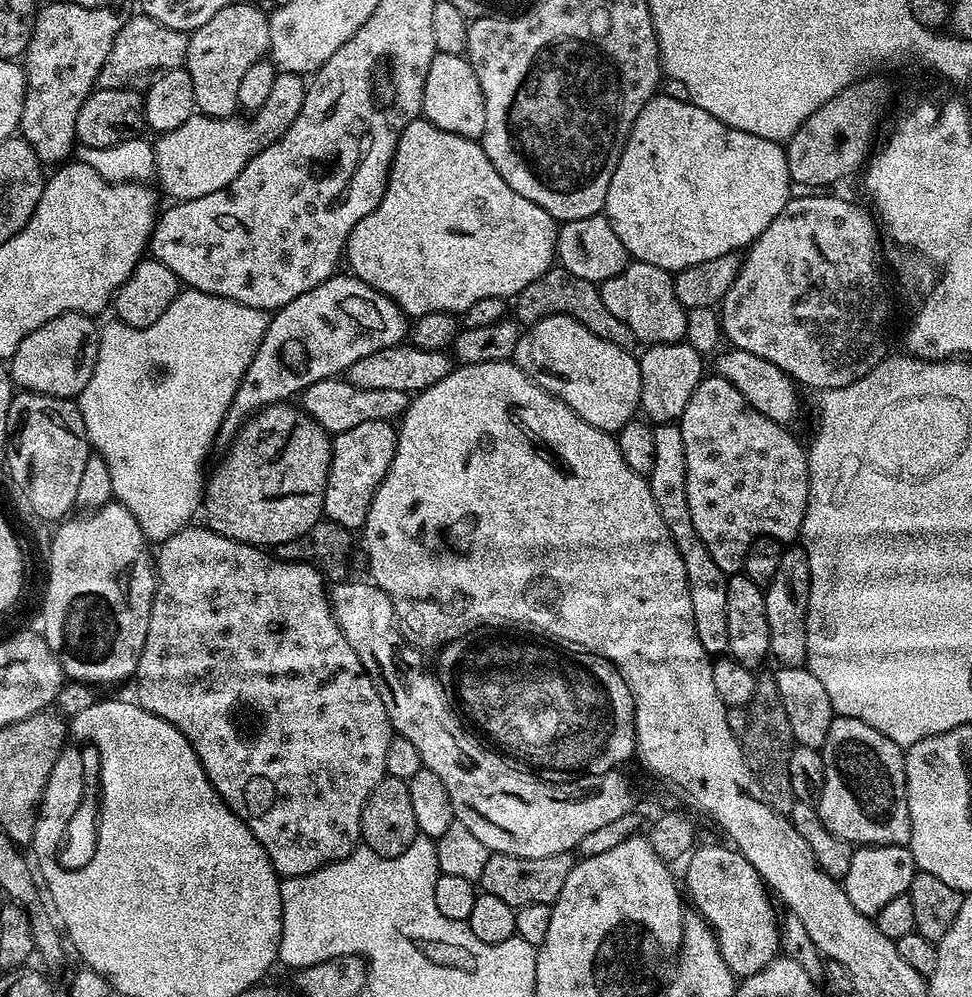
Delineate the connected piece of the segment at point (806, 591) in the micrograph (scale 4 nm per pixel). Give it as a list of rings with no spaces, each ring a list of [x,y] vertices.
[[[802,546],[785,547],[782,562],[774,578],[764,588],[766,622],[770,622],[770,656],[782,668],[803,668],[807,665],[806,610],[810,598],[810,562]]]

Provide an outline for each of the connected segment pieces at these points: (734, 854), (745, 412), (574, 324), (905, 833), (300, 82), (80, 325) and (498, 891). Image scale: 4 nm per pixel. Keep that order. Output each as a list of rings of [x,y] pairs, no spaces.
[[[708,844],[705,848],[697,847],[687,857],[688,892],[699,915],[712,925],[726,966],[730,966],[733,976],[745,978],[760,972],[777,958],[781,951],[782,928],[772,909],[773,897],[760,879],[758,870],[754,870],[754,866],[746,862],[744,855],[735,847],[727,847]]]
[[[715,374],[705,375],[694,394],[690,394],[690,402],[686,402],[686,410],[682,410],[678,423],[682,430],[682,446],[686,446],[686,502],[690,502],[690,518],[694,518],[694,530],[698,530],[698,538],[706,542],[706,550],[710,550],[714,562],[718,562],[718,570],[729,574],[739,573],[750,546],[759,536],[769,536],[781,542],[792,542],[799,537],[808,501],[808,454],[805,445],[800,445],[787,432],[789,429],[785,425],[775,424],[766,418],[766,414],[758,414],[758,410],[754,410],[754,406],[750,406],[746,398],[738,394],[735,386]]]
[[[569,316],[542,318],[521,331],[514,363],[542,390],[570,406],[590,426],[619,433],[640,408],[640,362],[629,349],[598,338],[582,322]]]
[[[833,715],[830,734],[826,734],[822,751],[826,782],[822,786],[818,811],[825,826],[853,846],[911,845],[912,827],[904,773],[905,749],[858,718]]]
[[[280,72],[274,82],[272,96],[262,102],[260,108],[251,113],[249,120],[236,120],[237,118],[221,118],[219,116],[205,116],[193,114],[178,126],[178,130],[170,130],[159,137],[154,144],[154,176],[160,179],[160,184],[173,197],[173,201],[193,200],[202,198],[206,194],[214,194],[214,190],[222,190],[242,174],[246,167],[256,155],[266,150],[298,118],[298,110],[302,110],[304,93],[306,91],[306,80],[303,75],[296,75],[290,72]]]
[[[67,312],[58,318],[50,318],[38,330],[26,334],[26,338],[22,338],[18,350],[10,353],[13,385],[25,392],[37,392],[43,396],[57,396],[63,400],[79,397],[86,382],[90,382],[90,374],[94,374],[94,362],[98,362],[100,328],[92,320],[95,319],[91,315],[82,312]]]
[[[493,852],[482,869],[478,888],[480,892],[494,894],[494,898],[502,898],[502,902],[515,909],[527,904],[553,905],[558,894],[562,894],[562,886],[566,886],[566,878],[570,878],[570,870],[576,862],[577,857],[572,852],[550,854],[550,858],[520,858]]]

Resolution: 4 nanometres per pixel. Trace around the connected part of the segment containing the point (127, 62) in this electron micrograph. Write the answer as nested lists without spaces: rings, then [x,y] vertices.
[[[143,14],[129,15],[122,30],[114,40],[114,46],[100,71],[98,81],[100,88],[132,88],[147,86],[164,72],[185,67],[184,59],[188,53],[189,33],[170,30],[154,18]]]

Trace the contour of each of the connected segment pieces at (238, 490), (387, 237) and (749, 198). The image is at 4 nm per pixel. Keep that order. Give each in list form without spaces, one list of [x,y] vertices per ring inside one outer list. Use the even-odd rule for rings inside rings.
[[[281,402],[279,404],[268,404],[260,409],[255,416],[244,421],[239,432],[231,437],[228,453],[220,460],[220,465],[216,469],[211,469],[207,477],[202,493],[202,516],[205,516],[207,527],[212,528],[218,534],[222,534],[231,540],[237,540],[243,544],[254,544],[257,546],[275,546],[285,544],[310,530],[324,516],[324,491],[328,481],[328,471],[332,461],[332,436],[319,424],[313,416],[308,415],[303,407],[297,406],[292,402]]]
[[[417,118],[414,122],[410,122],[410,126],[406,126],[406,130],[402,130],[402,138],[398,138],[398,146],[392,159],[392,169],[388,172],[388,185],[384,191],[382,202],[378,202],[376,209],[370,214],[366,214],[366,218],[362,218],[362,222],[358,222],[358,226],[354,226],[354,230],[350,234],[346,249],[346,264],[348,260],[349,266],[352,267],[349,268],[351,275],[366,282],[374,290],[381,292],[383,296],[390,297],[409,318],[435,312],[462,314],[481,298],[498,298],[499,296],[514,298],[526,286],[530,286],[530,282],[542,278],[542,274],[546,274],[557,259],[557,231],[557,221],[552,219],[549,212],[542,210],[542,206],[534,206],[534,202],[530,202],[530,198],[522,198],[522,194],[518,194],[514,190],[510,190],[510,186],[506,186],[502,174],[498,174],[498,170],[494,170],[490,158],[486,158],[483,143],[468,140],[458,134],[450,134],[446,130],[434,126],[429,120]]]
[[[657,94],[646,102],[646,106],[642,106],[630,130],[628,140],[624,143],[620,161],[610,178],[610,186],[606,190],[603,215],[608,217],[610,226],[614,226],[614,234],[618,234],[618,242],[622,242],[622,246],[628,251],[633,261],[653,264],[675,274],[686,266],[707,262],[710,258],[719,258],[721,254],[747,249],[760,237],[762,230],[766,230],[766,226],[770,226],[770,222],[774,222],[774,218],[778,218],[778,214],[786,207],[790,199],[788,188],[792,187],[793,182],[788,169],[788,153],[777,141],[758,138],[758,134],[746,134],[746,130],[734,130],[718,118],[714,118],[714,114],[706,114],[706,110],[702,110],[691,100],[679,101]]]

